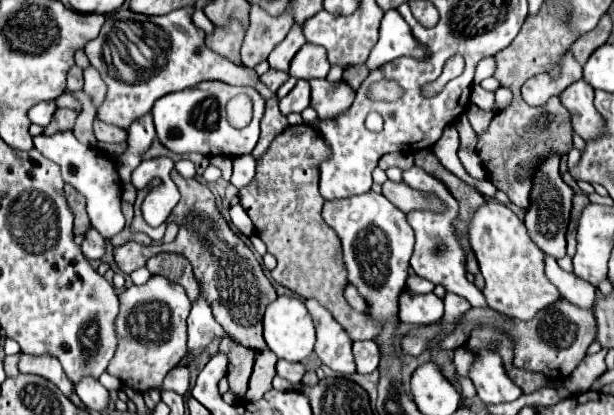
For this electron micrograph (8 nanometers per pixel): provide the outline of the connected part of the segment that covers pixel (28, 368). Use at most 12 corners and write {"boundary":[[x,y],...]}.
{"boundary":[[22,352],[18,368],[50,380],[68,398],[74,384],[54,356]]}

